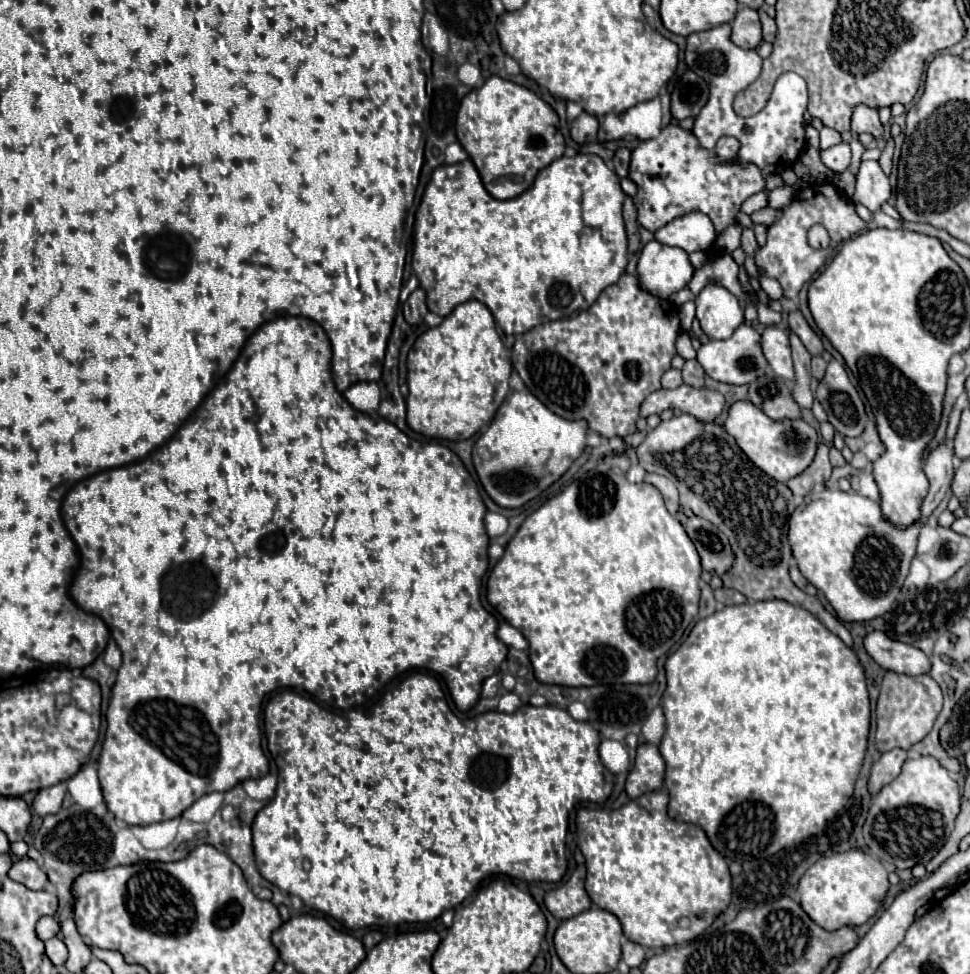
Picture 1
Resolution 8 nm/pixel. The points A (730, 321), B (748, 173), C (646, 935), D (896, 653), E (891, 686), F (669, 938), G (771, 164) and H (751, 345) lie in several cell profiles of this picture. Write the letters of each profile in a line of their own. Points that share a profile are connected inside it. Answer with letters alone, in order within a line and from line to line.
A
B
C F
D
E
G
H

